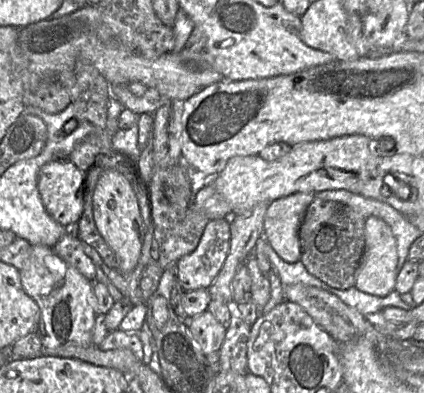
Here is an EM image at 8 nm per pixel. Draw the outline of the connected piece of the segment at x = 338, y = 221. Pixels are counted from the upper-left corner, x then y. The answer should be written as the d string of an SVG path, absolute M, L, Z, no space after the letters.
M314 197L299 230L300 261L311 275L332 288L355 287L365 250L365 223L366 219L350 206Z

